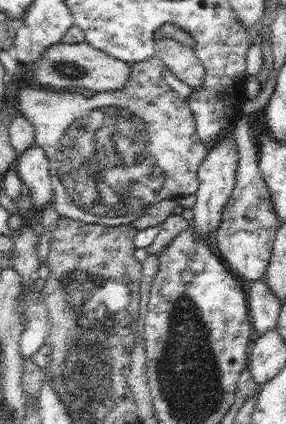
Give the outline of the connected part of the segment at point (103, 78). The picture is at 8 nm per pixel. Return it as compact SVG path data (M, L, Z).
M59 42L51 45L41 54L38 61L27 66L23 76L55 89L75 87L87 88L95 92L118 90L123 88L129 80L130 65L114 58L87 42L75 43L75 45Z

